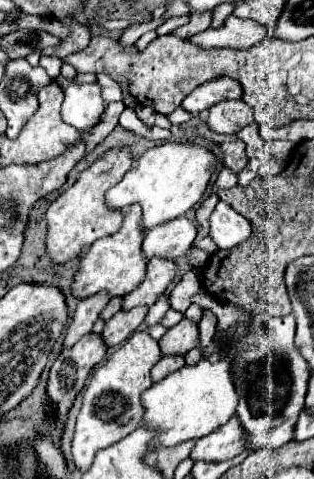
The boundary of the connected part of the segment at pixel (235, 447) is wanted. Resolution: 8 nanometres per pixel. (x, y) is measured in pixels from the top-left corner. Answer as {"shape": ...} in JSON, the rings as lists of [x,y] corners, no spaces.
{"shape":[[[231,417],[227,425],[221,425],[215,433],[201,437],[191,451],[193,461],[207,461],[207,463],[221,463],[237,457],[243,449],[243,429],[237,417]]]}

